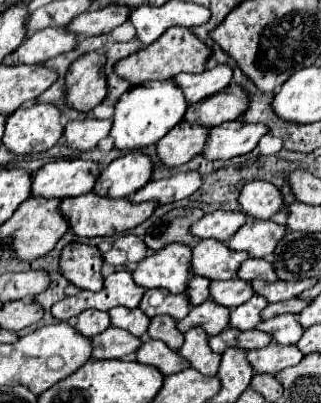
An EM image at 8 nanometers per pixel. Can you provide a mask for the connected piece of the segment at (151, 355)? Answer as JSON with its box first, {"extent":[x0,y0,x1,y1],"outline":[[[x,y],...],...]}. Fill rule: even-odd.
{"extent":[137,341,189,375],"outline":[[[145,341],[137,351],[137,361],[145,365],[157,367],[163,375],[173,375],[189,367],[189,361],[185,361],[175,349],[167,347],[163,341]]]}

